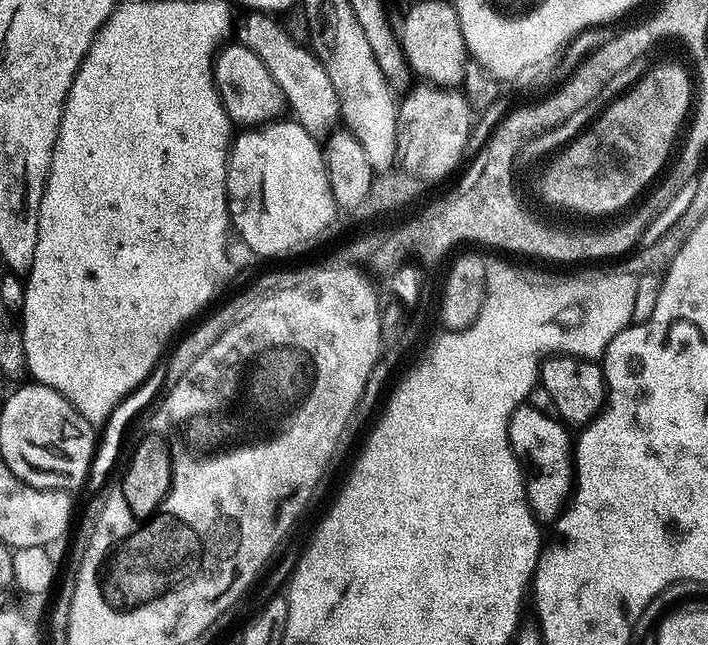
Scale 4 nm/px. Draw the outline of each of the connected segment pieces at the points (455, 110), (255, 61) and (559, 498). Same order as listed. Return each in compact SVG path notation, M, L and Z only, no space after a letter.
M429 84L417 86L420 87L413 87L397 107L397 157L400 164L404 163L402 168L405 173L411 173L423 182L444 180L460 164L470 134L472 111L463 93L459 91L441 89Z
M228 42L221 47L214 61L216 89L228 111L228 119L236 126L265 126L285 115L286 103L278 83L271 77L261 58L241 42Z
M523 404L516 408L508 421L508 440L511 442L512 452L520 460L525 470L525 488L527 490L528 508L532 515L541 523L553 523L559 518L574 488L574 456L572 453L572 438L567 434L567 427L553 416L542 414L534 410L530 404Z

